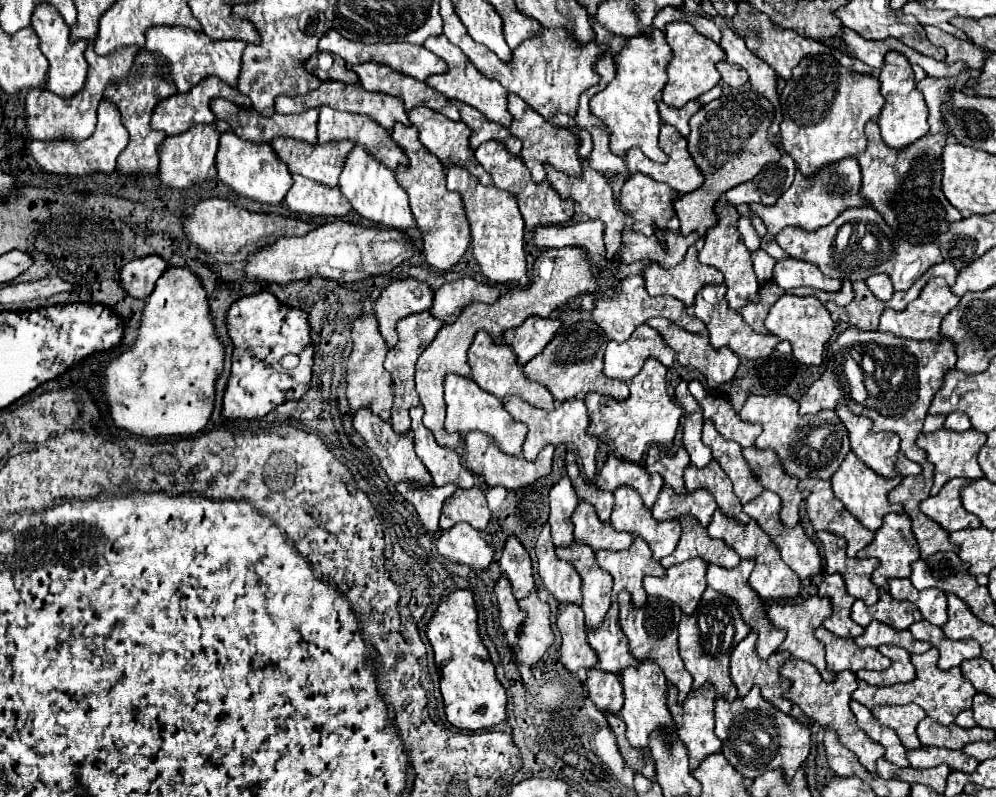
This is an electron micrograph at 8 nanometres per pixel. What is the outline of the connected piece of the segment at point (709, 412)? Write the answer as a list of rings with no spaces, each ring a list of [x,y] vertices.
[[[691,380],[689,382],[689,392],[701,404],[705,418],[707,420],[711,418],[715,422],[715,428],[723,438],[735,440],[743,448],[755,444],[755,438],[761,434],[761,426],[759,424],[745,424],[725,398],[709,396],[699,380]]]

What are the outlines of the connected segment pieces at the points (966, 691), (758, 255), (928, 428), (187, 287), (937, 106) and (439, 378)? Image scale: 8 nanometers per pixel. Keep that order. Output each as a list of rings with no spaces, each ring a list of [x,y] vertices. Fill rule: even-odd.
[[[931,648],[923,654],[913,654],[911,662],[917,668],[917,678],[913,682],[879,688],[879,686],[869,686],[863,680],[859,680],[859,688],[853,692],[853,700],[861,702],[867,708],[875,708],[875,706],[881,706],[881,704],[909,704],[909,702],[915,702],[927,712],[929,718],[947,726],[957,718],[959,712],[971,708],[971,700],[977,692],[975,692],[973,684],[963,678],[961,668],[953,668],[953,670],[945,672],[945,670],[937,668],[937,660],[939,660],[937,648]]]
[[[757,250],[757,252],[753,252],[751,256],[753,256],[753,266],[755,266],[757,280],[759,280],[761,284],[767,282],[767,280],[771,278],[771,274],[773,274],[773,264],[775,264],[775,260],[773,260],[769,254],[765,254],[763,250]]]
[[[927,414],[927,418],[925,418],[925,426],[923,426],[923,432],[935,432],[935,430],[939,430],[943,424],[945,424],[945,418],[947,416],[933,416],[933,414]]]
[[[169,268],[157,280],[155,290],[147,298],[135,346],[105,364],[103,390],[111,406],[115,426],[147,438],[197,434],[213,412],[215,382],[223,372],[223,360],[225,348],[215,334],[215,326],[209,316],[209,302],[199,276],[193,276],[187,268]]]
[[[923,78],[921,82],[917,82],[917,88],[923,92],[925,102],[929,106],[929,124],[931,130],[929,132],[943,132],[947,134],[947,126],[943,124],[941,118],[941,104],[949,102],[949,92],[951,92],[951,80],[949,78]]]
[[[563,246],[563,248],[553,248],[545,250],[539,254],[539,258],[533,264],[533,282],[525,288],[513,288],[505,296],[501,296],[495,304],[471,304],[471,308],[463,308],[461,316],[453,324],[445,324],[435,340],[425,348],[425,352],[417,360],[417,372],[415,372],[415,382],[417,382],[417,392],[421,398],[421,404],[425,408],[423,414],[423,424],[433,432],[435,440],[439,446],[457,450],[459,456],[463,456],[463,444],[461,444],[461,434],[449,434],[445,432],[443,420],[445,420],[445,400],[443,400],[443,380],[449,372],[455,372],[459,376],[470,375],[471,368],[468,364],[468,350],[473,342],[473,336],[479,330],[487,330],[491,338],[501,344],[503,342],[503,332],[509,328],[515,328],[523,324],[529,316],[543,316],[549,318],[551,312],[575,296],[583,292],[597,292],[597,276],[593,272],[593,264],[589,260],[589,254],[585,248],[579,246]]]

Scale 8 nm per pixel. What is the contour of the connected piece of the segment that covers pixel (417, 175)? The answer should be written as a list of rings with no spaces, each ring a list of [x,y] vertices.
[[[395,124],[391,130],[391,136],[405,150],[409,158],[409,164],[401,166],[395,174],[399,184],[409,192],[409,204],[411,204],[413,216],[417,220],[417,226],[423,232],[425,260],[429,262],[429,266],[437,270],[449,270],[461,260],[461,256],[465,254],[471,242],[469,222],[465,220],[465,208],[461,204],[461,196],[447,190],[445,168],[429,150],[425,150],[423,144],[419,144],[417,128]]]

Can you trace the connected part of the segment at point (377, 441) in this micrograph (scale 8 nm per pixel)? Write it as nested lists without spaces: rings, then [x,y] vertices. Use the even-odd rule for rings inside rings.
[[[361,408],[353,414],[353,426],[355,430],[363,436],[363,440],[367,442],[367,446],[379,456],[381,460],[381,466],[385,468],[387,476],[397,484],[397,482],[403,482],[403,480],[411,480],[411,482],[419,482],[419,484],[425,484],[425,486],[431,486],[433,480],[431,480],[431,474],[427,472],[427,468],[421,464],[421,460],[417,458],[415,450],[413,450],[413,432],[409,430],[407,434],[397,434],[391,426],[391,422],[387,420],[381,420],[377,418],[371,408]]]

